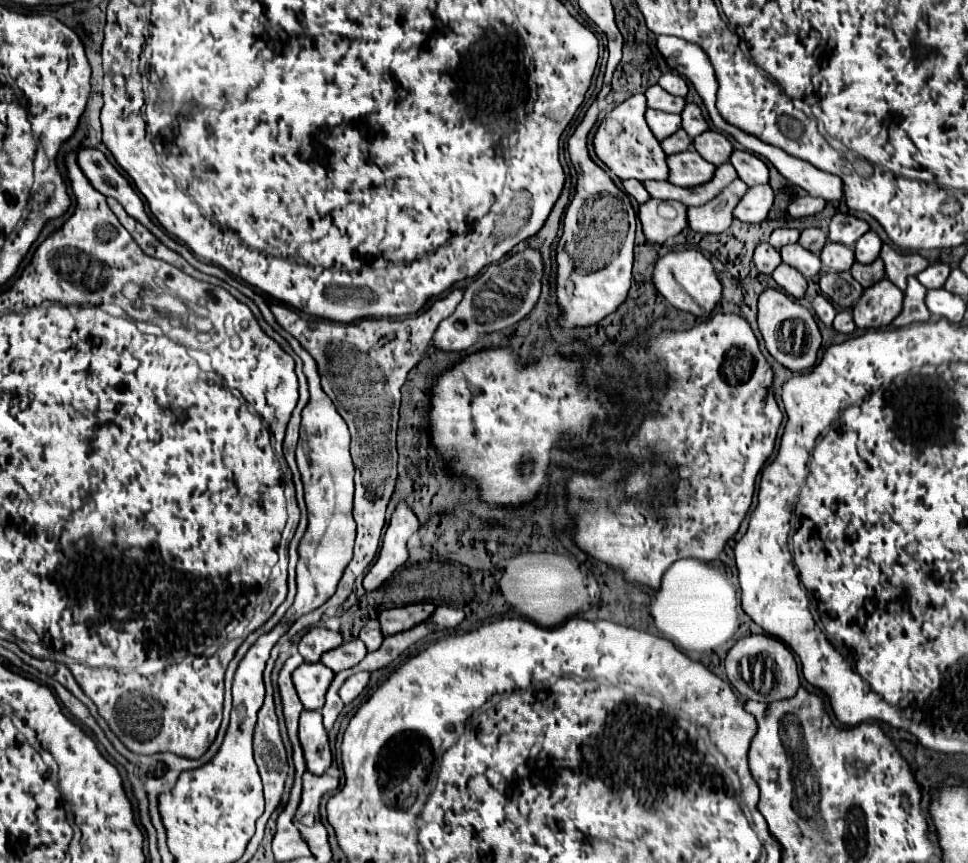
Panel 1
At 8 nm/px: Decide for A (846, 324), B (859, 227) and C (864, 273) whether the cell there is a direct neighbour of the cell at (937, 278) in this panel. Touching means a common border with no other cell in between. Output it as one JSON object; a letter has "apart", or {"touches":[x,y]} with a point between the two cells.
{"A":"apart","B":"apart","C":"apart"}

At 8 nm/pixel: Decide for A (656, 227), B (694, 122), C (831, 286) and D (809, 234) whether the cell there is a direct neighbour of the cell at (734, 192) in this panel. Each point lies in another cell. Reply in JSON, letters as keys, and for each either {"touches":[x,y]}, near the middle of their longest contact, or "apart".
{"A":{"touches":[687,218]},"B":"apart","C":"apart","D":"apart"}

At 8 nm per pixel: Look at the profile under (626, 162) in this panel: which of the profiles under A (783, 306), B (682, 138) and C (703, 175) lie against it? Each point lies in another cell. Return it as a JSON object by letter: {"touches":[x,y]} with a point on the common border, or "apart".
{"A":"apart","B":{"touches":[662,149]},"C":{"touches":[667,167]}}

